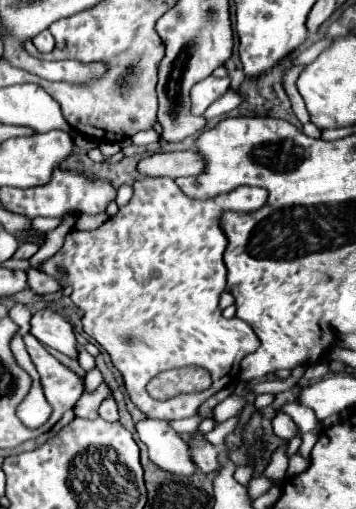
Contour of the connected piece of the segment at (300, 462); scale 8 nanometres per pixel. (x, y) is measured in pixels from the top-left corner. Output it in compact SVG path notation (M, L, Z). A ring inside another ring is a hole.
M296 452L296 454L292 454L292 456L290 456L290 466L288 466L286 474L288 474L288 476L296 476L296 474L304 472L308 466L310 466L308 458L304 458L300 452Z

